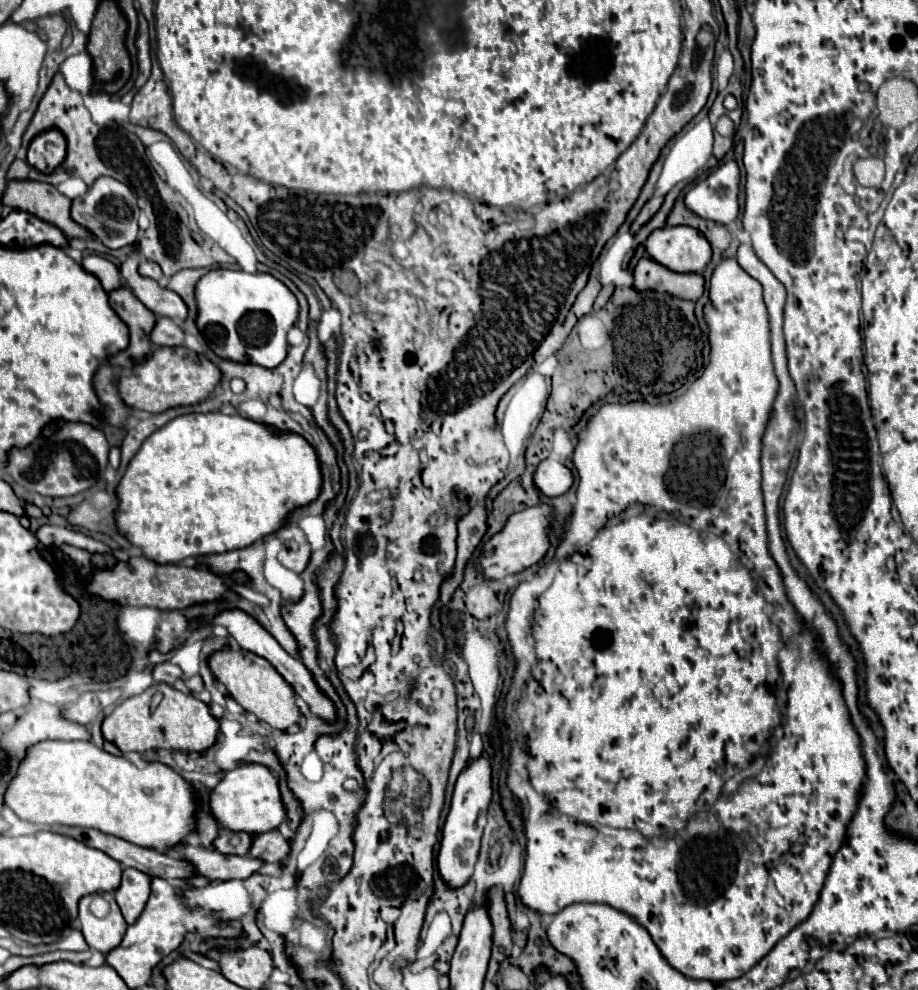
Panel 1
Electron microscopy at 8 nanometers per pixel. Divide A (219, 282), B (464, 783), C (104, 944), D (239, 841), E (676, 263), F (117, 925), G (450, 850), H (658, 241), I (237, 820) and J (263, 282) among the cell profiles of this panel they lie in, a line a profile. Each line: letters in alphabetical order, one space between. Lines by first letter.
A J
B G
C F
D
E H
I

